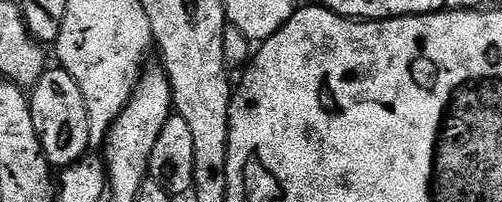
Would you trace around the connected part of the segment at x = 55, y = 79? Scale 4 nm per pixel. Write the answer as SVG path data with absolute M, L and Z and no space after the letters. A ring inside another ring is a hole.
M59 66L49 67L30 89L30 99L34 130L38 130L38 142L42 142L42 150L53 169L71 168L85 159L89 155L88 143L92 140L94 125L86 114L86 98L82 98L82 90L78 90L78 82L74 82L71 74Z

